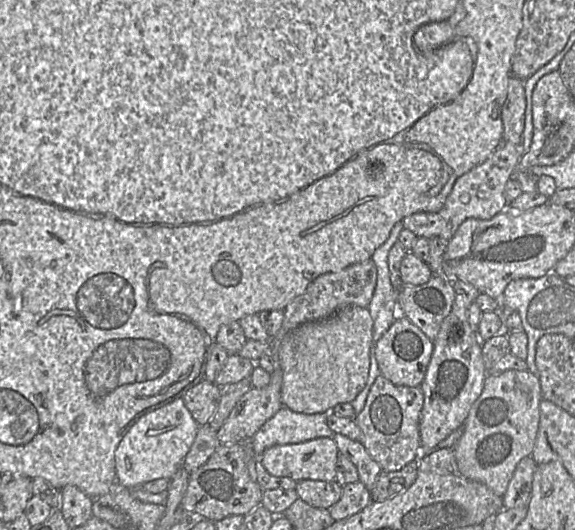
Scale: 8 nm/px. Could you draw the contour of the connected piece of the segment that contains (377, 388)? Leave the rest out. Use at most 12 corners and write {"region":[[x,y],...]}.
{"region":[[379,375],[354,420],[382,471],[421,455],[420,387]]}

